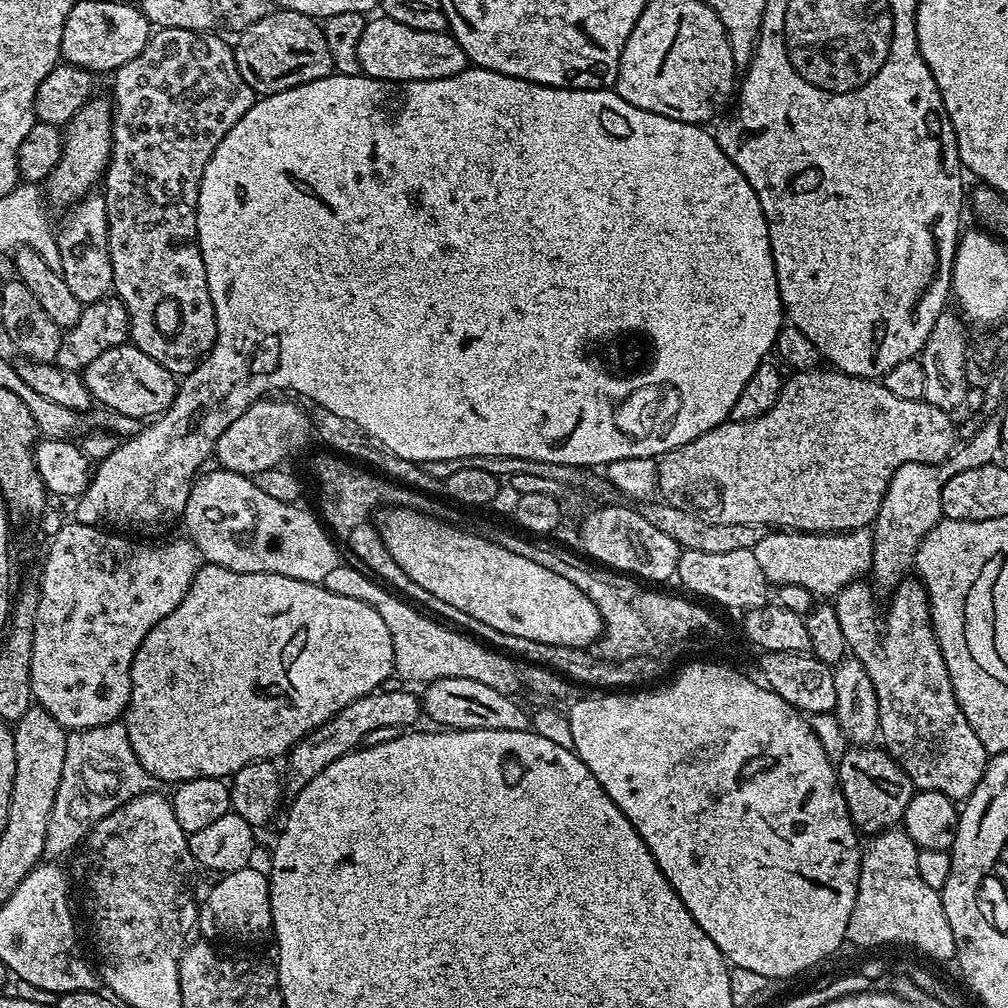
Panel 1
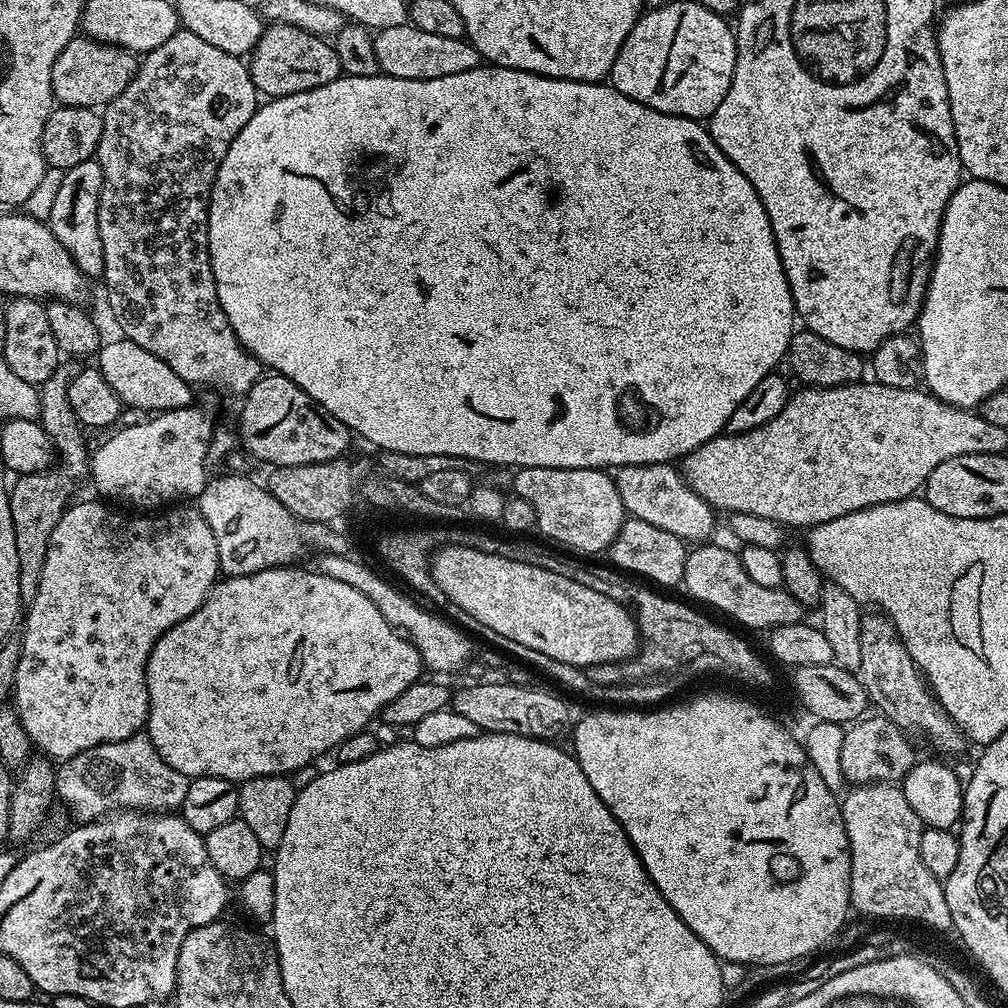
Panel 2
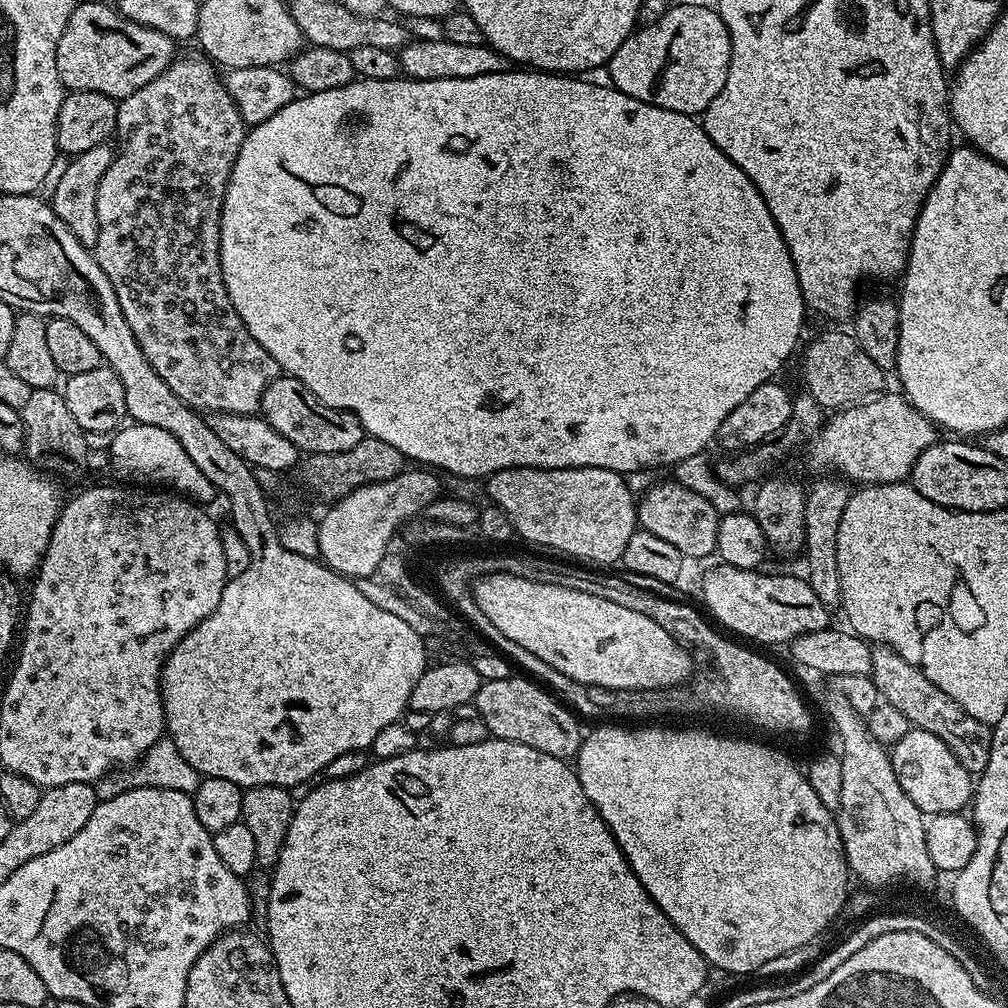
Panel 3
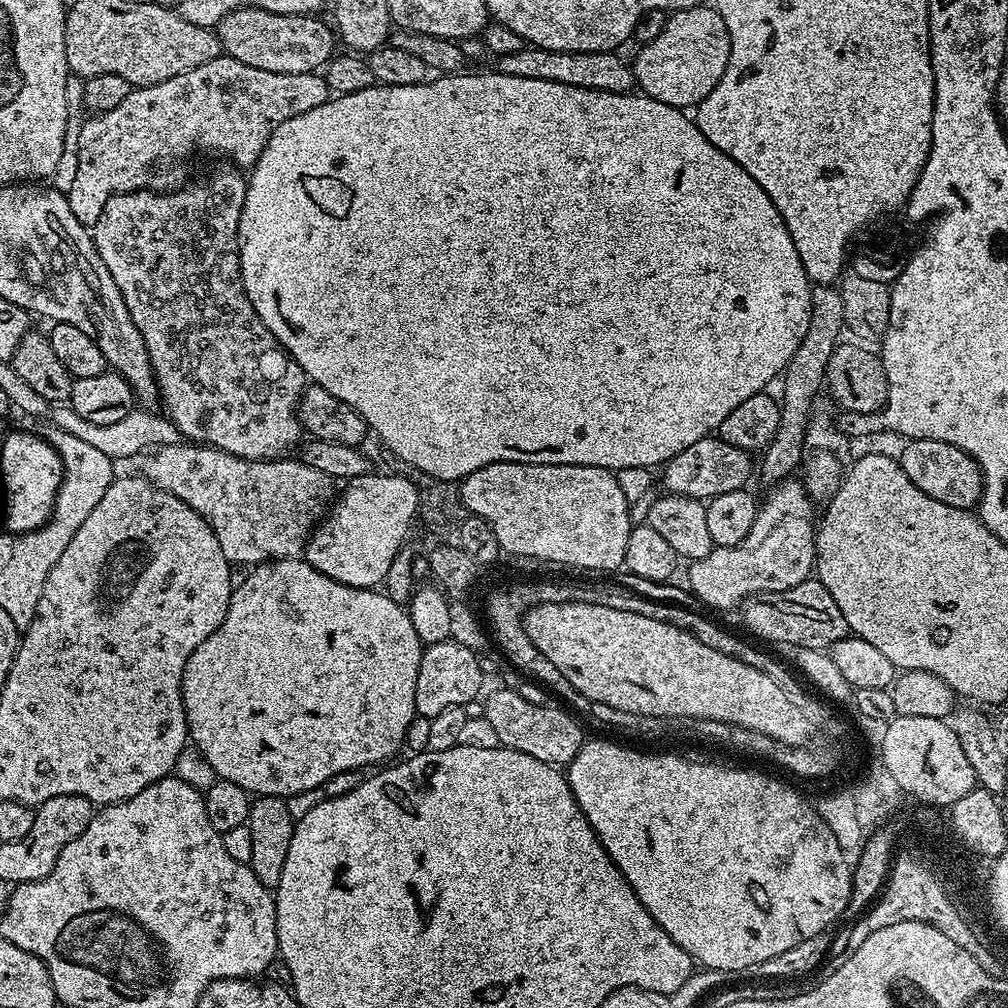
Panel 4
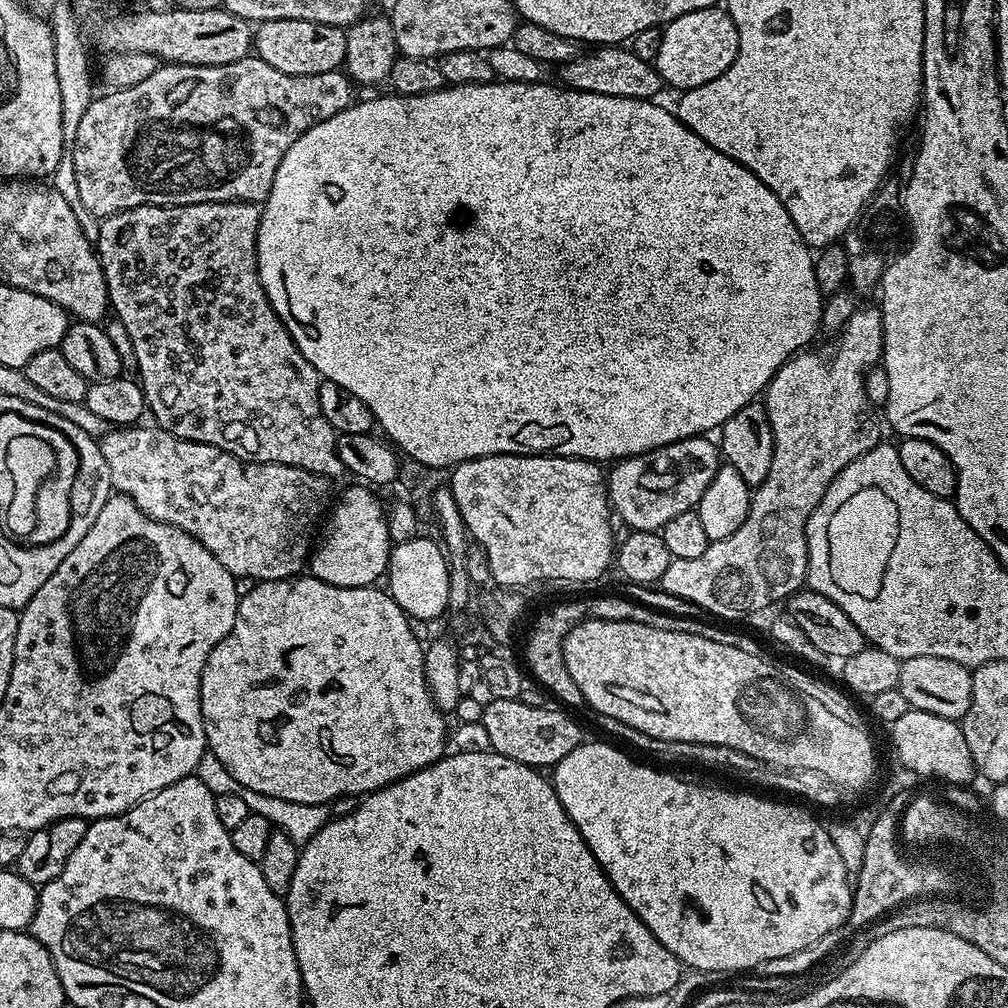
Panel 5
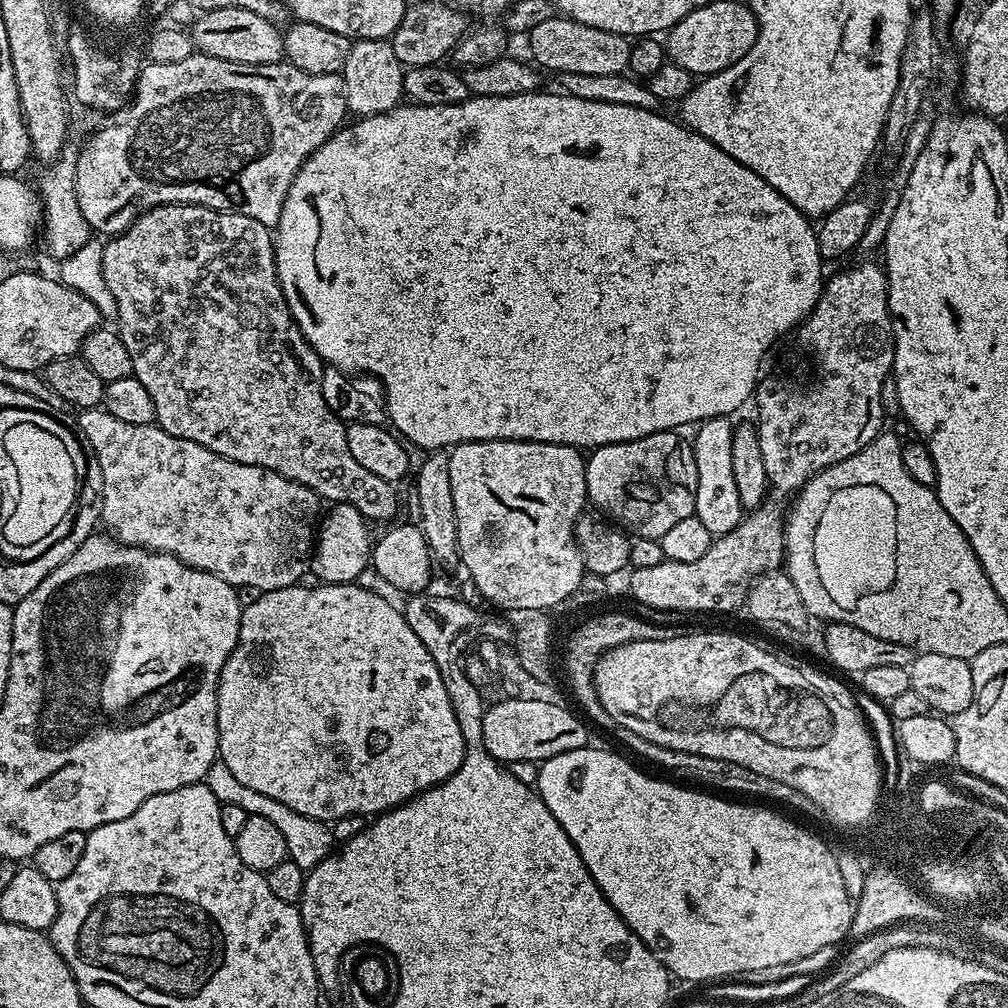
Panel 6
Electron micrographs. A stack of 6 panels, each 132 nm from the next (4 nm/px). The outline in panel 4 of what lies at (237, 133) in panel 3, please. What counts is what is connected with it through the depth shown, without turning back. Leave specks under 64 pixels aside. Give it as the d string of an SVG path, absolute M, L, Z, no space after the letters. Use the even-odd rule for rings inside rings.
M232 166L227 167L221 172L214 173L205 184L189 182L171 194L145 190L123 192L117 196L111 196L106 202L104 213L100 215L98 222L91 229L92 241L96 244L102 262L106 262L106 270L110 270L110 278L114 278L126 302L126 310L130 310L130 318L134 318L134 326L138 326L138 334L142 334L146 342L146 350L150 354L150 362L156 375L156 384L160 388L162 408L163 404L165 408L163 411L180 432L181 437L185 441L203 444L209 448L221 448L222 451L234 454L238 458L278 460L285 454L291 453L288 451L292 447L295 449L301 443L302 429L298 409L300 396L306 387L306 377L304 371L298 366L298 362L294 362L285 348L274 338L274 334L266 330L262 318L258 318L244 289L238 250L238 222L242 218L242 202L246 202L248 181L243 171Z

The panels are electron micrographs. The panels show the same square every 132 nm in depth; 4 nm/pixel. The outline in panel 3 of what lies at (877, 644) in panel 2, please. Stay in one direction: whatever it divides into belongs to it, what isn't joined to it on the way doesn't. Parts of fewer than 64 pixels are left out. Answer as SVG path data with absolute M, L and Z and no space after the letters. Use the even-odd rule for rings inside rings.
M884 645L873 647L870 675L878 687L881 699L905 714L909 725L942 738L950 746L958 762L973 776L984 772L992 745L991 725L966 715L948 694L934 686L916 666L911 666L893 648Z

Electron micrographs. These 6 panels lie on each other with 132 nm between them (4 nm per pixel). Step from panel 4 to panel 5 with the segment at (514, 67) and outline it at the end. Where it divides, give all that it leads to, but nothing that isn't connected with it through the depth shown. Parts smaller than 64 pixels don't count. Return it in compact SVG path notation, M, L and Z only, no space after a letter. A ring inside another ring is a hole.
M600 46L577 54L572 60L559 65L558 72L565 85L577 88L579 92L606 94L614 98L634 98L635 100L652 100L662 89L660 75L649 61L643 60L632 52L628 46Z

